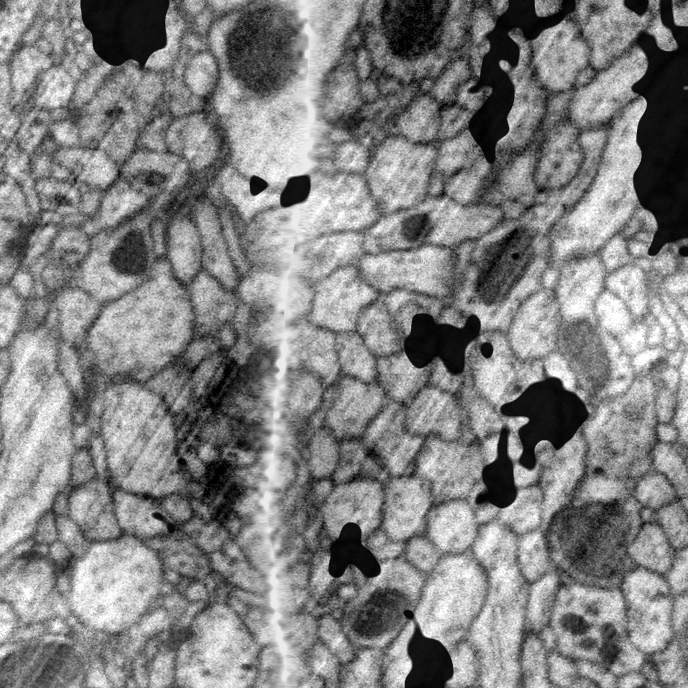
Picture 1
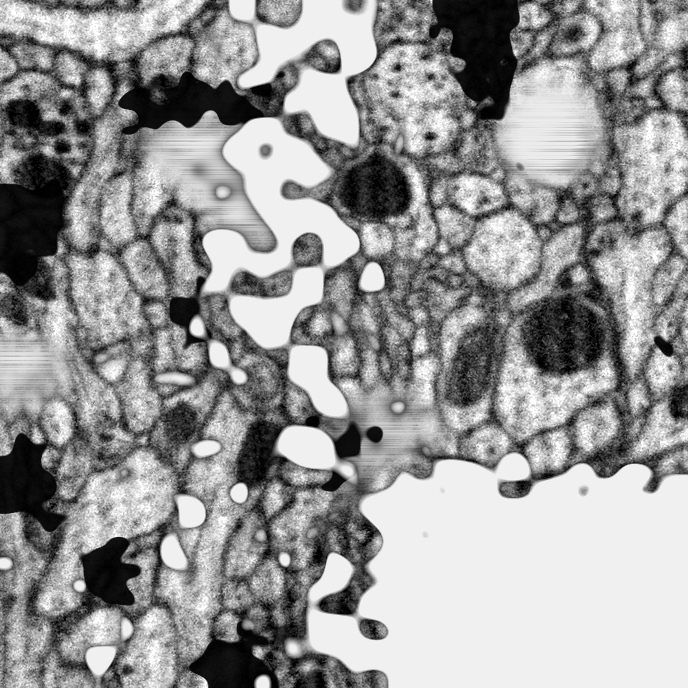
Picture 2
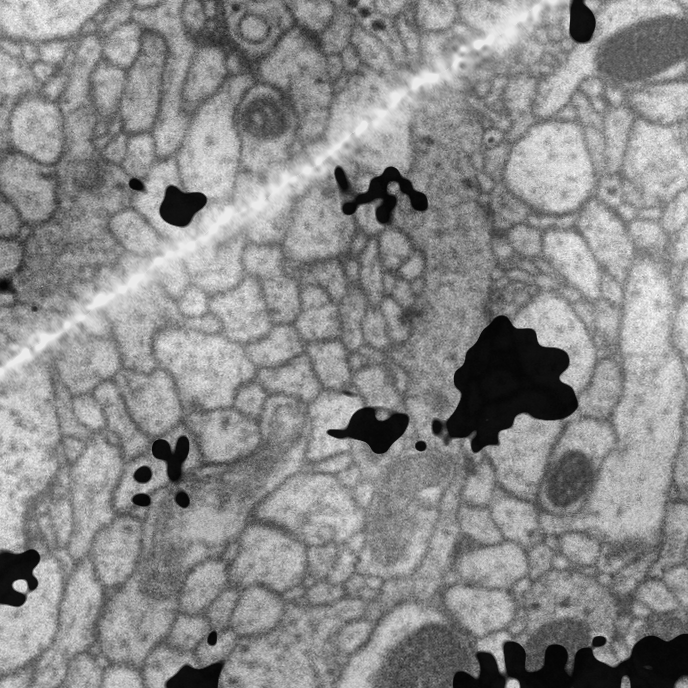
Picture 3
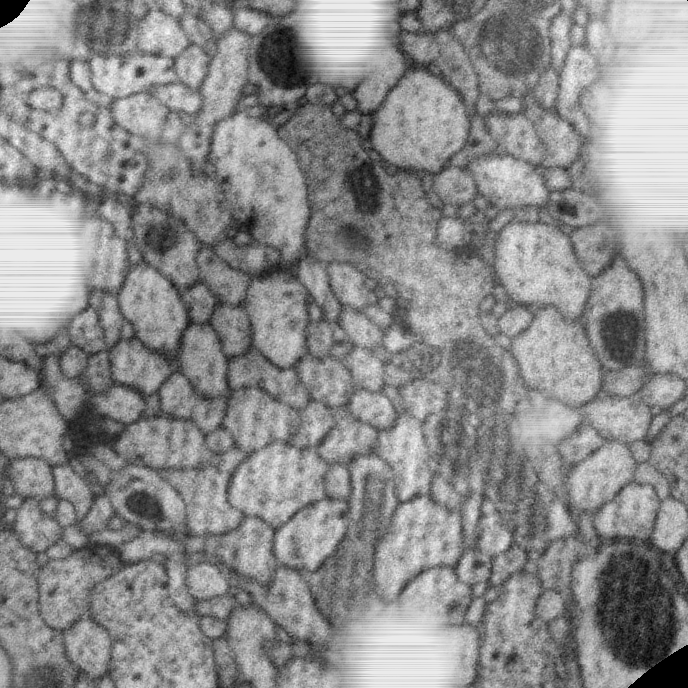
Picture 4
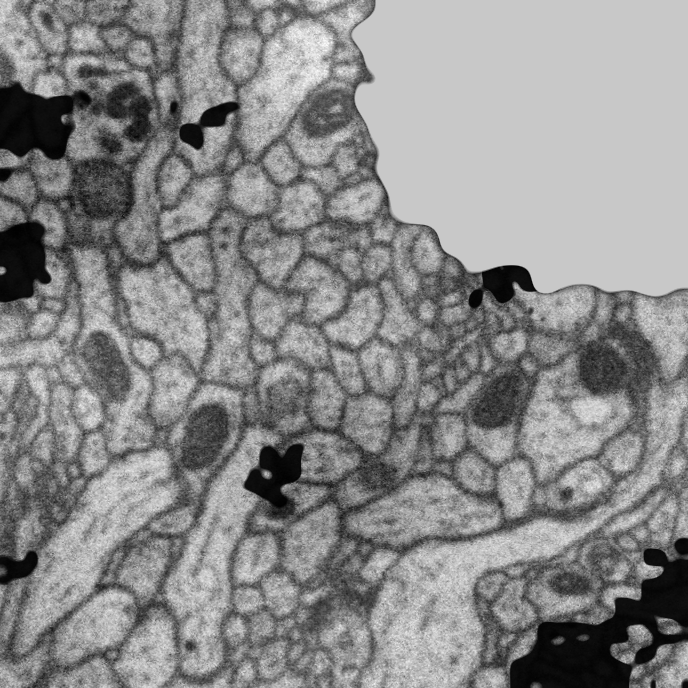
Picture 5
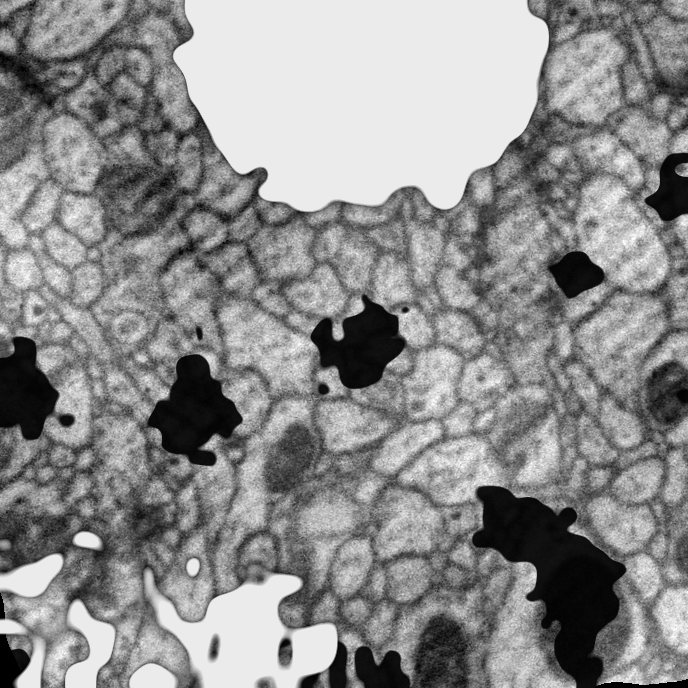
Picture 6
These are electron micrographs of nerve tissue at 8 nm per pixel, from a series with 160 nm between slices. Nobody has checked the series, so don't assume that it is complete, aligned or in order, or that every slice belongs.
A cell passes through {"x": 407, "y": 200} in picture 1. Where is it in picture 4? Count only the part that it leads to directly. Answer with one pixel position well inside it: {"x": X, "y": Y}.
{"x": 436, "y": 597}

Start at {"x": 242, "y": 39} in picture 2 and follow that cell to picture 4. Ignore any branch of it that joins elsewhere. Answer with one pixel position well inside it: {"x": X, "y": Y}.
{"x": 150, "y": 303}

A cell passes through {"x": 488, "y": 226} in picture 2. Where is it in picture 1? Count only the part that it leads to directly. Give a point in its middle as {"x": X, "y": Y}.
{"x": 138, "y": 434}

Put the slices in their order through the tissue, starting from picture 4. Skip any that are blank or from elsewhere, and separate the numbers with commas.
4, 3, 6, 1, 5, 2

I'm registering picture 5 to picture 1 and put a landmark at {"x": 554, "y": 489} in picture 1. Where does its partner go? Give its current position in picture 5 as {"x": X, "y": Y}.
{"x": 142, "y": 243}

